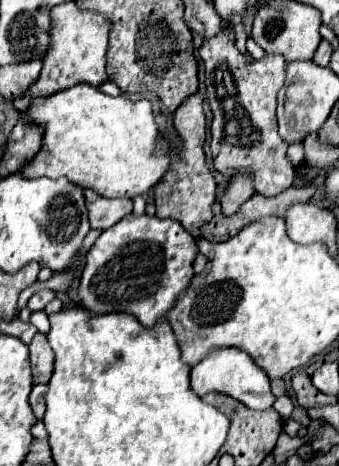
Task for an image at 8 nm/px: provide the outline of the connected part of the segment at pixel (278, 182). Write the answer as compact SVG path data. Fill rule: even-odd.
M226 25L210 39L204 39L198 49L206 69L206 93L214 113L212 119L212 159L214 169L234 177L248 173L254 177L254 187L262 195L278 195L294 181L294 165L286 157L288 143L278 135L276 125L276 93L284 85L286 61L282 55L264 55L254 61L242 55L232 41L232 29Z

